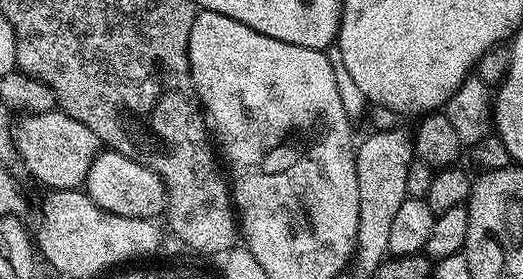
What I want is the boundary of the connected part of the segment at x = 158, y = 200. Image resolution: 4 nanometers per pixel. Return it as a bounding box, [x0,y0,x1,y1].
[85,148,167,220]

